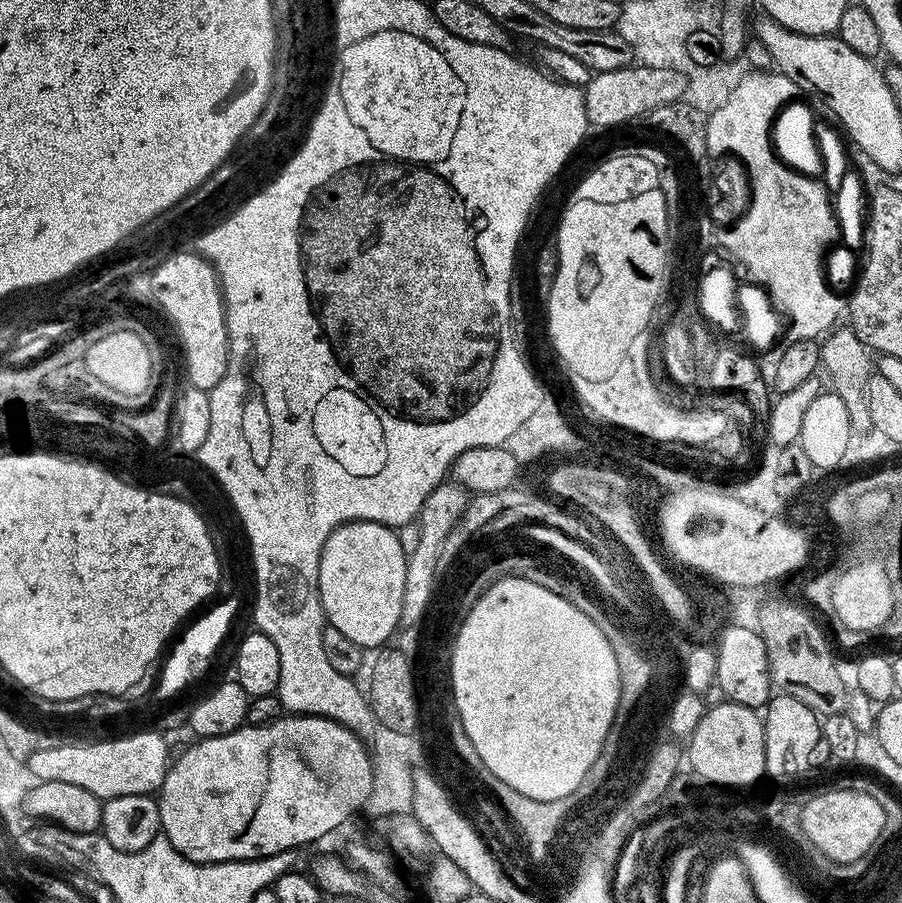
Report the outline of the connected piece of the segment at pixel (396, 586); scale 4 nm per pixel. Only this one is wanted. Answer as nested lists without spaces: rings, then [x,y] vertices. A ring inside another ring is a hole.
[[[352,520],[334,529],[322,546],[318,562],[325,621],[362,650],[387,645],[400,628],[407,562],[397,533],[387,524]]]

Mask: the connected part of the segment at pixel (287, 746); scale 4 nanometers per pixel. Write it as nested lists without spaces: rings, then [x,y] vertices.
[[[285,714],[273,724],[257,724],[245,726],[236,732],[214,738],[200,738],[192,744],[180,757],[173,759],[168,765],[168,773],[158,789],[160,801],[160,831],[163,839],[168,840],[186,860],[196,864],[225,864],[228,860],[259,860],[261,856],[273,856],[279,852],[299,849],[299,844],[308,844],[311,840],[320,840],[328,836],[339,824],[344,824],[357,811],[363,809],[371,794],[373,782],[373,757],[366,747],[365,741],[355,736],[349,728],[334,722],[325,716],[301,716]]]

